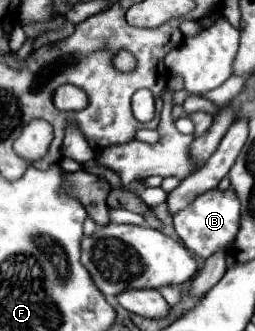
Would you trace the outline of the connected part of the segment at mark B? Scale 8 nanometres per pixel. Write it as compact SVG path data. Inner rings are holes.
M207 191L205 195L199 195L185 211L177 213L173 217L173 225L175 231L179 235L179 239L183 241L183 245L193 251L195 255L207 259L209 255L213 255L219 249L227 249L231 239L235 239L237 231L239 231L239 203L237 203L237 195L233 191Z

